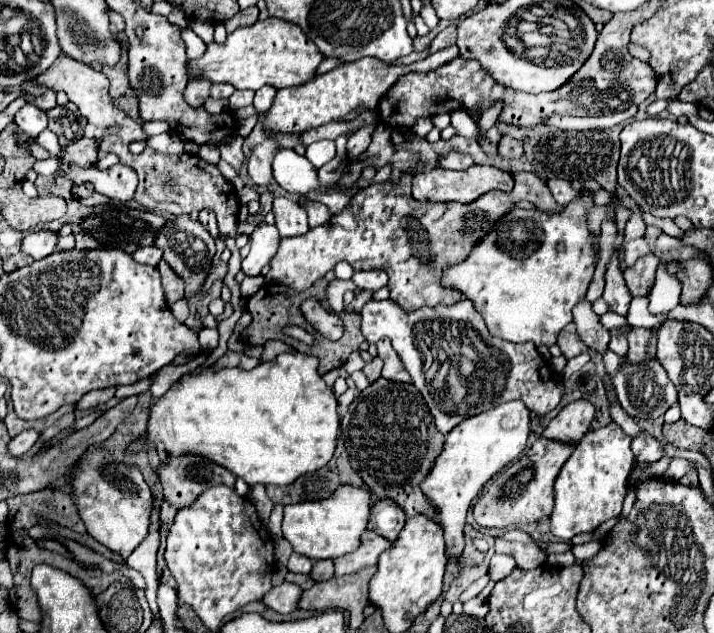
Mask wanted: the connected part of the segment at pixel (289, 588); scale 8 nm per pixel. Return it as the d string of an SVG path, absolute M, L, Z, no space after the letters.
M283 581L281 585L273 587L271 593L267 593L263 597L263 601L265 601L267 607L271 607L271 609L283 613L283 615L289 615L289 613L293 613L293 611L299 609L301 595L303 595L303 589L299 585Z

